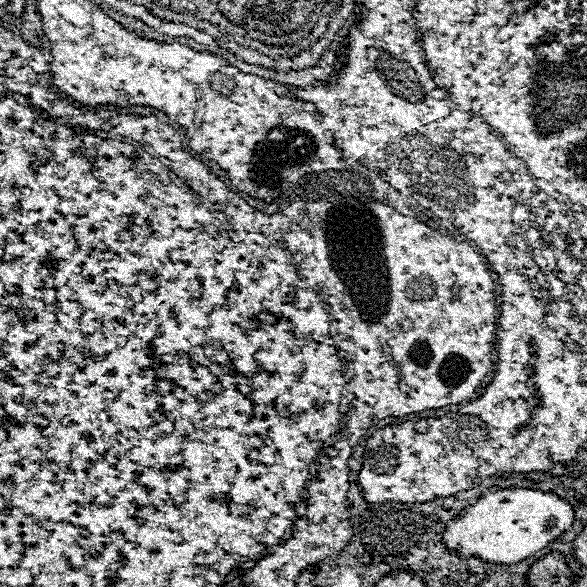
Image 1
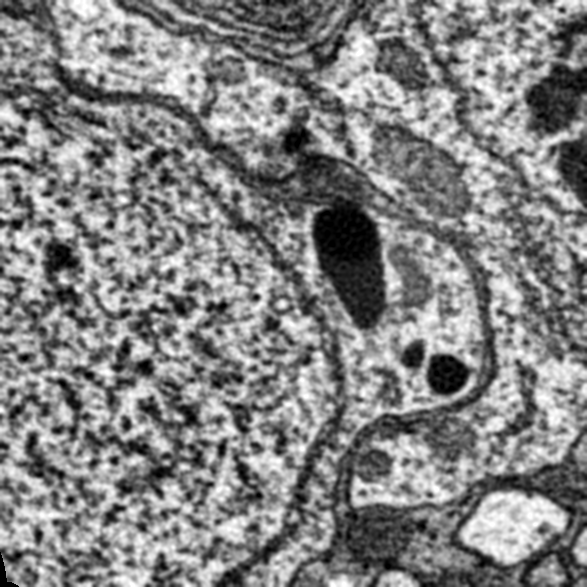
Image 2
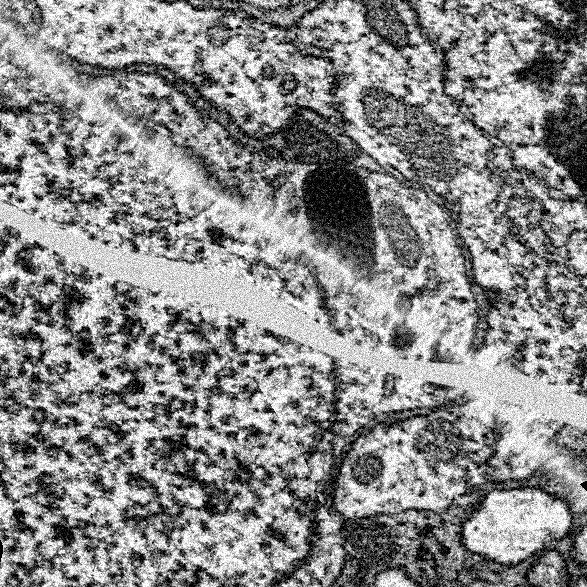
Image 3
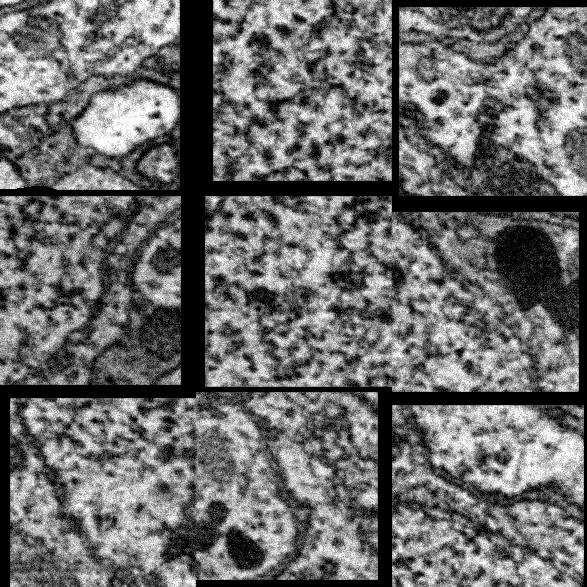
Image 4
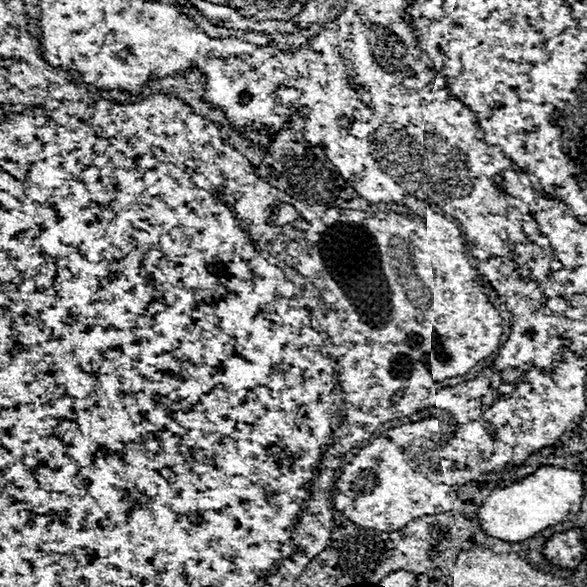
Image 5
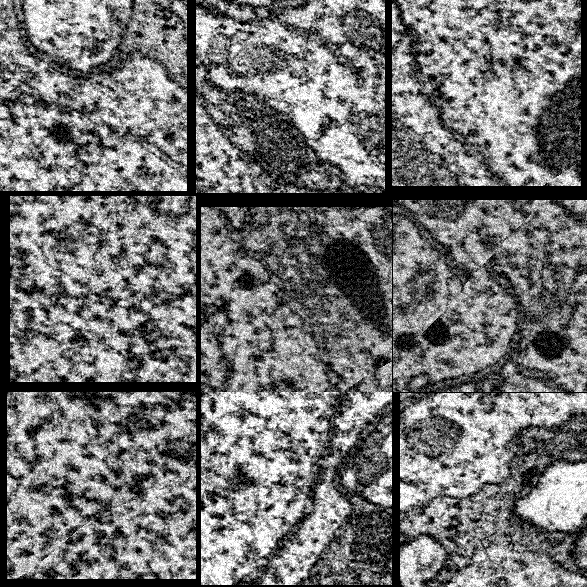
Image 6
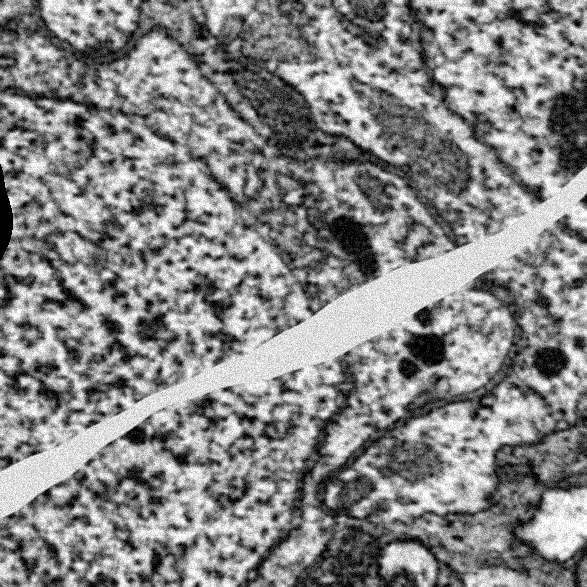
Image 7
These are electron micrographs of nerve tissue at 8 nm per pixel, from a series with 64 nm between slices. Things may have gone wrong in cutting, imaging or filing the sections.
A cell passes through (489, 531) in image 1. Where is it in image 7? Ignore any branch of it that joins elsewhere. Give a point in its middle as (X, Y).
(567, 520)

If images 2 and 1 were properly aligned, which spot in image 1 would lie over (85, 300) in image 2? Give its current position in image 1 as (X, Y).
(76, 306)

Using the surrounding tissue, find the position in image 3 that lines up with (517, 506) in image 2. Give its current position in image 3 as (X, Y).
(513, 509)

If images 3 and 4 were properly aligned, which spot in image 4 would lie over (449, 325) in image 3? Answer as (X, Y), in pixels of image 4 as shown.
(263, 537)

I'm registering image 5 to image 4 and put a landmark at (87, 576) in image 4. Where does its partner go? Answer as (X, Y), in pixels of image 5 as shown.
(479, 162)

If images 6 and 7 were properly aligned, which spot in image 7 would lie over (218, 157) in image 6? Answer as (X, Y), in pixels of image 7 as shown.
(231, 143)

